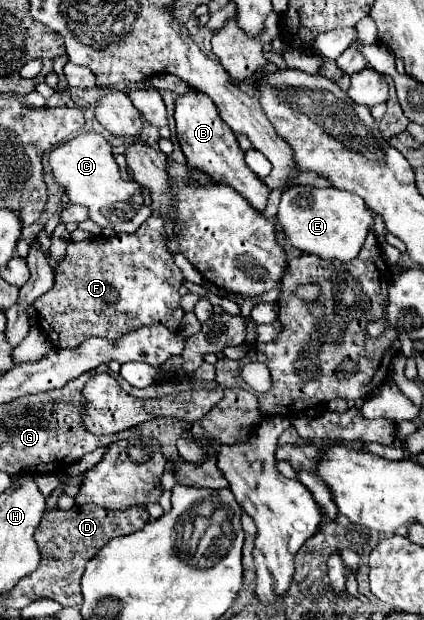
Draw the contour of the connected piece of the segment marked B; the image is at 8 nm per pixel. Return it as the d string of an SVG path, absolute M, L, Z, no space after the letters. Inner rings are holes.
M191 89L187 95L181 95L175 99L175 123L177 123L177 139L183 149L183 155L187 159L189 167L201 167L207 175L213 175L215 181L233 187L237 193L241 193L257 211L265 211L269 189L263 185L263 181L245 165L235 133L223 123L219 117L219 111L211 99L207 99L201 91Z

